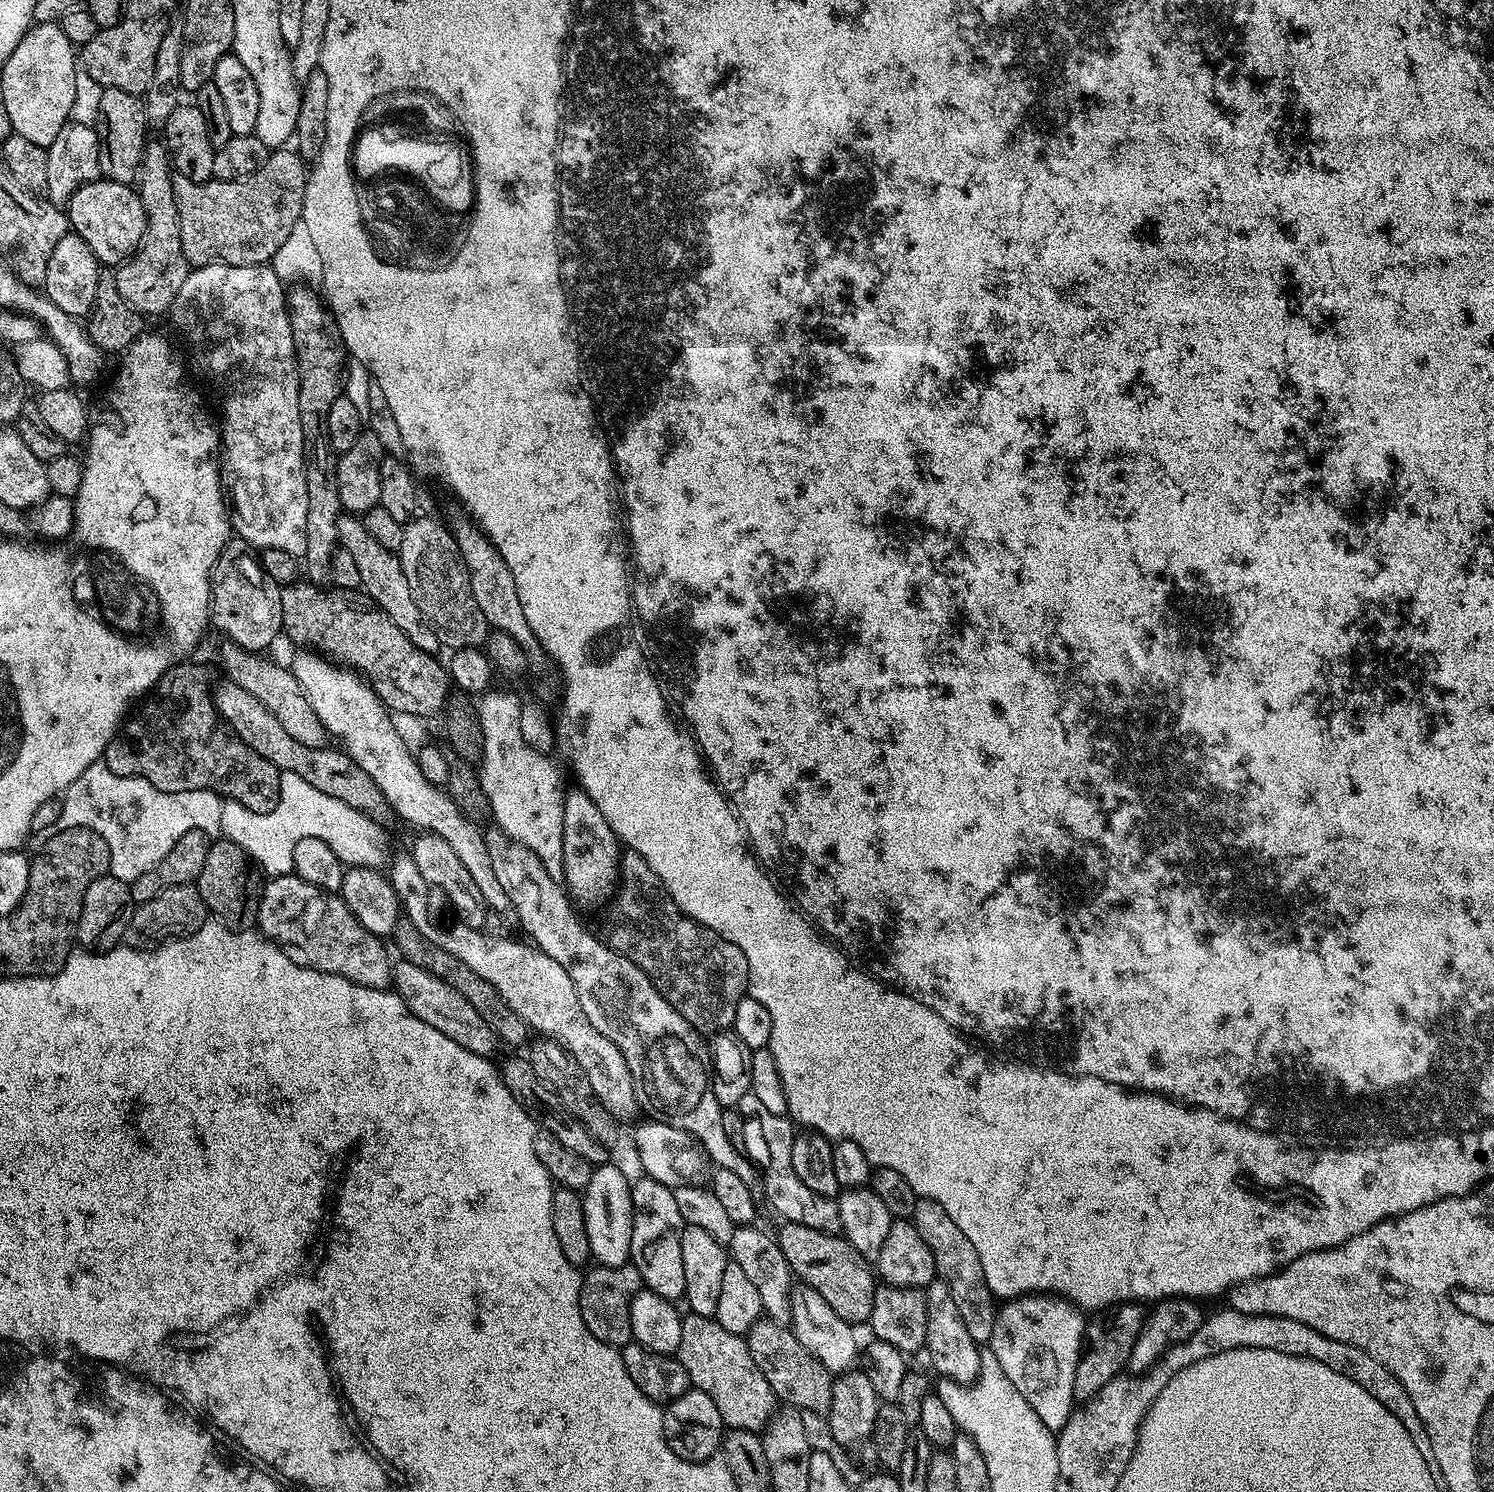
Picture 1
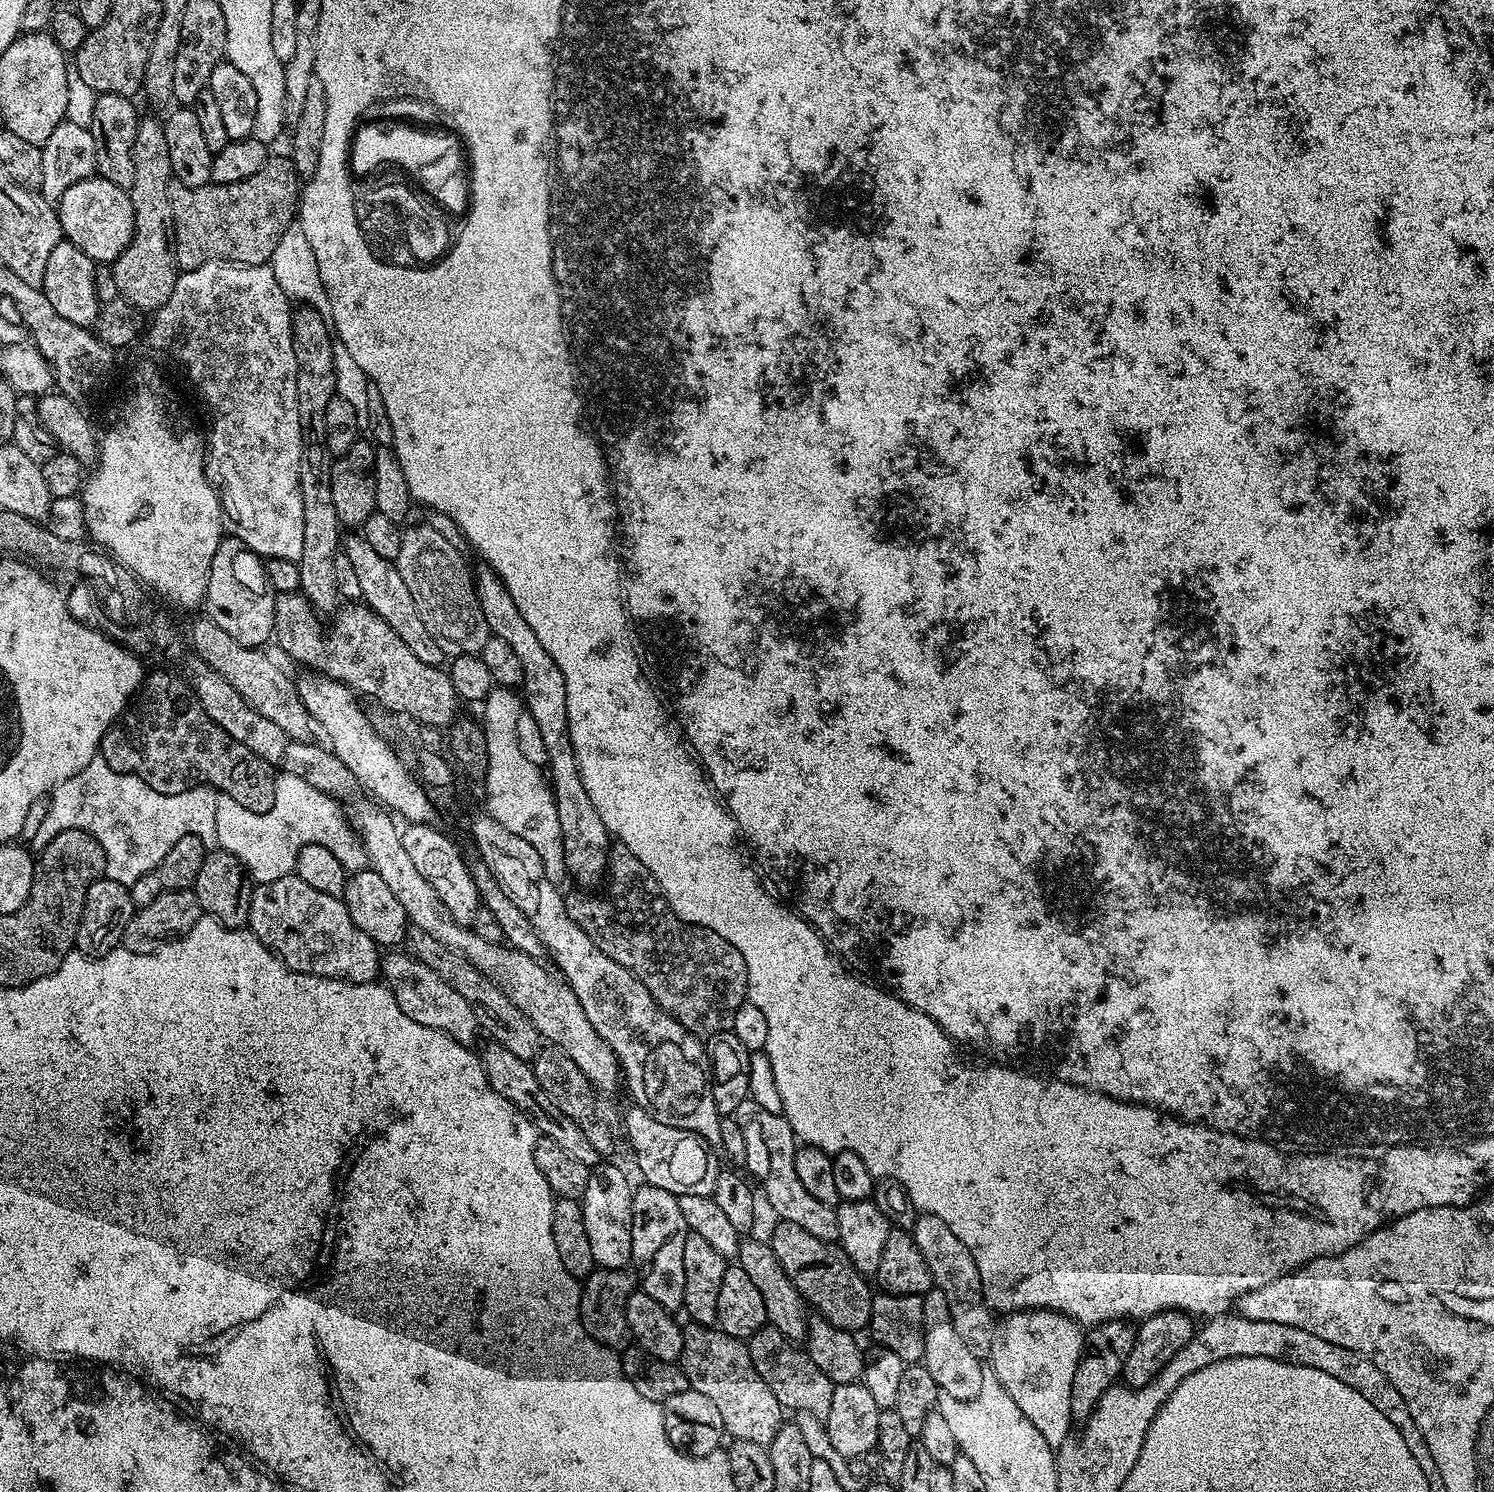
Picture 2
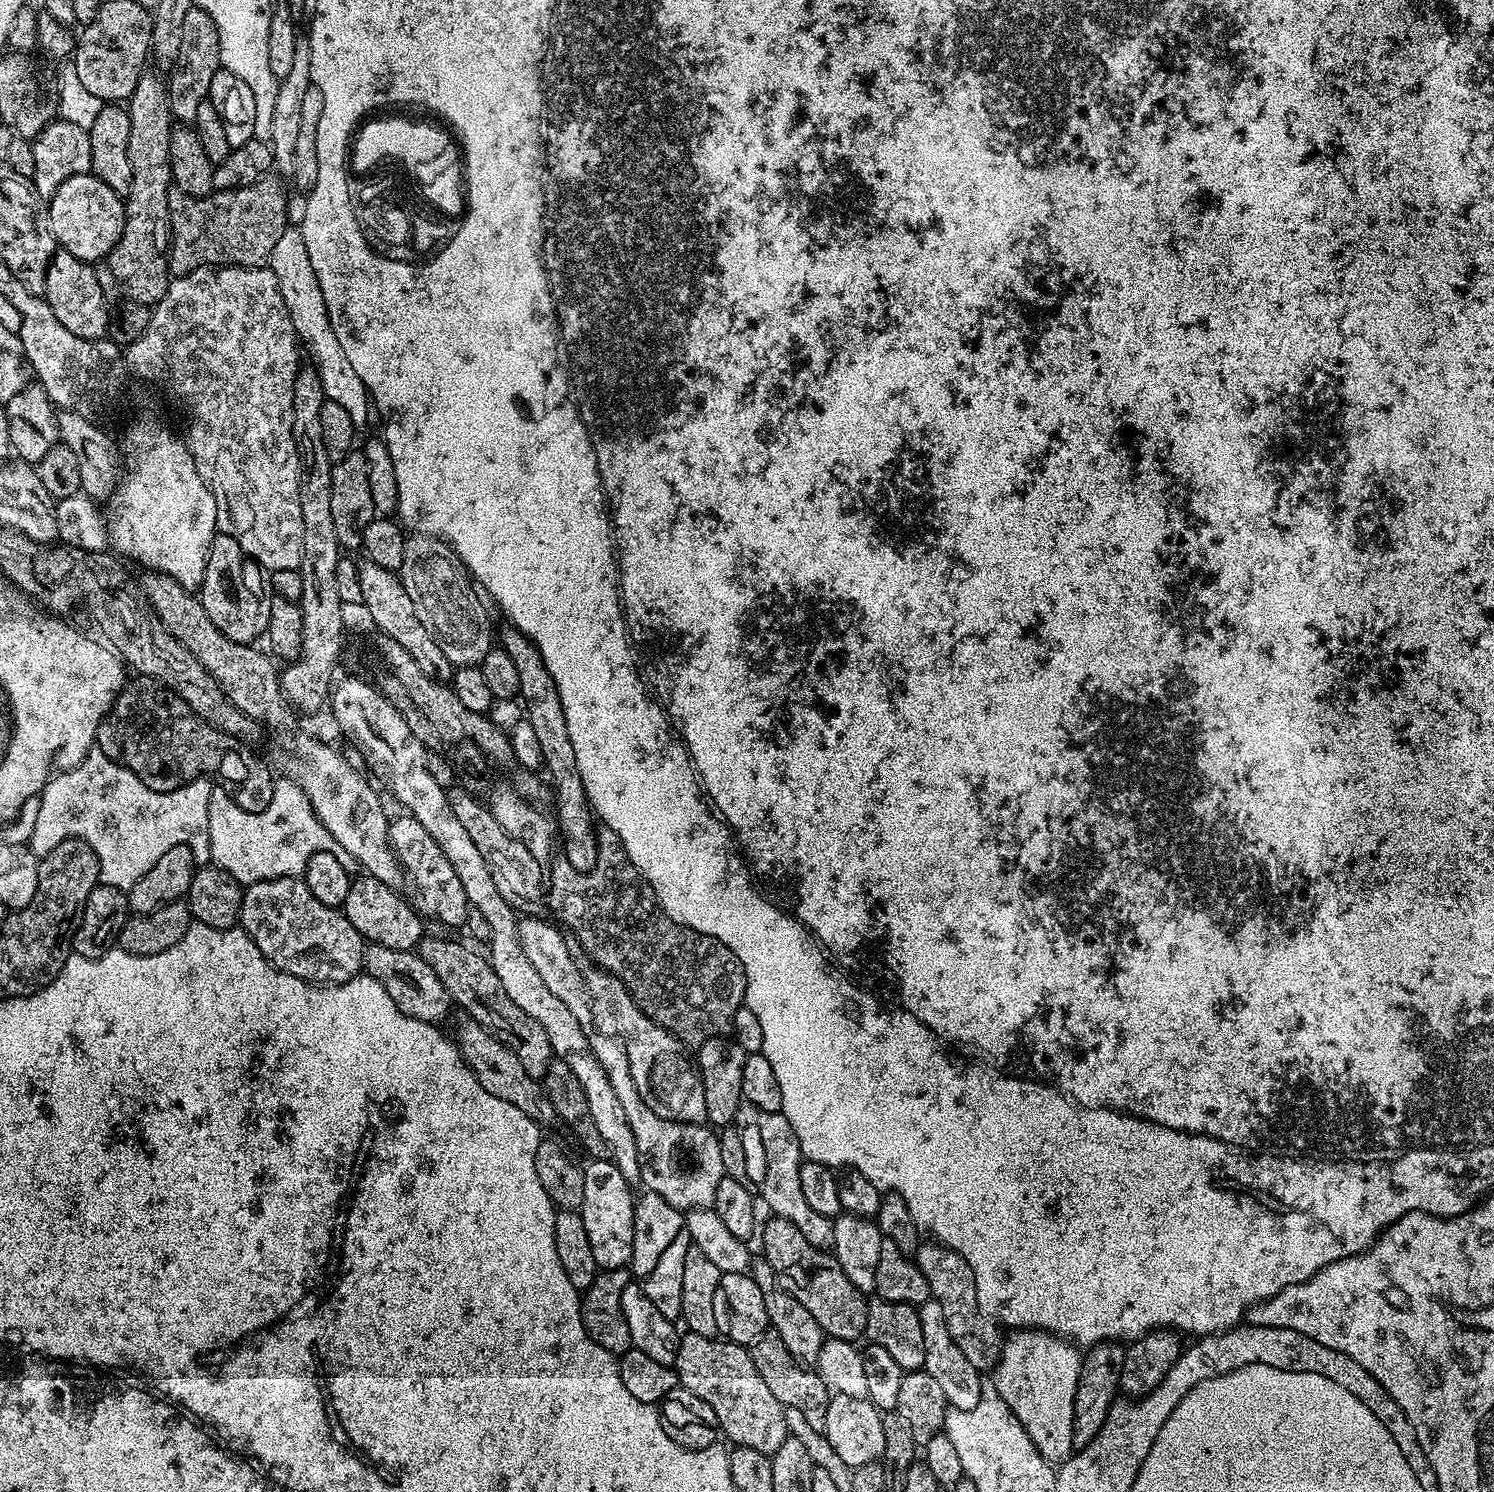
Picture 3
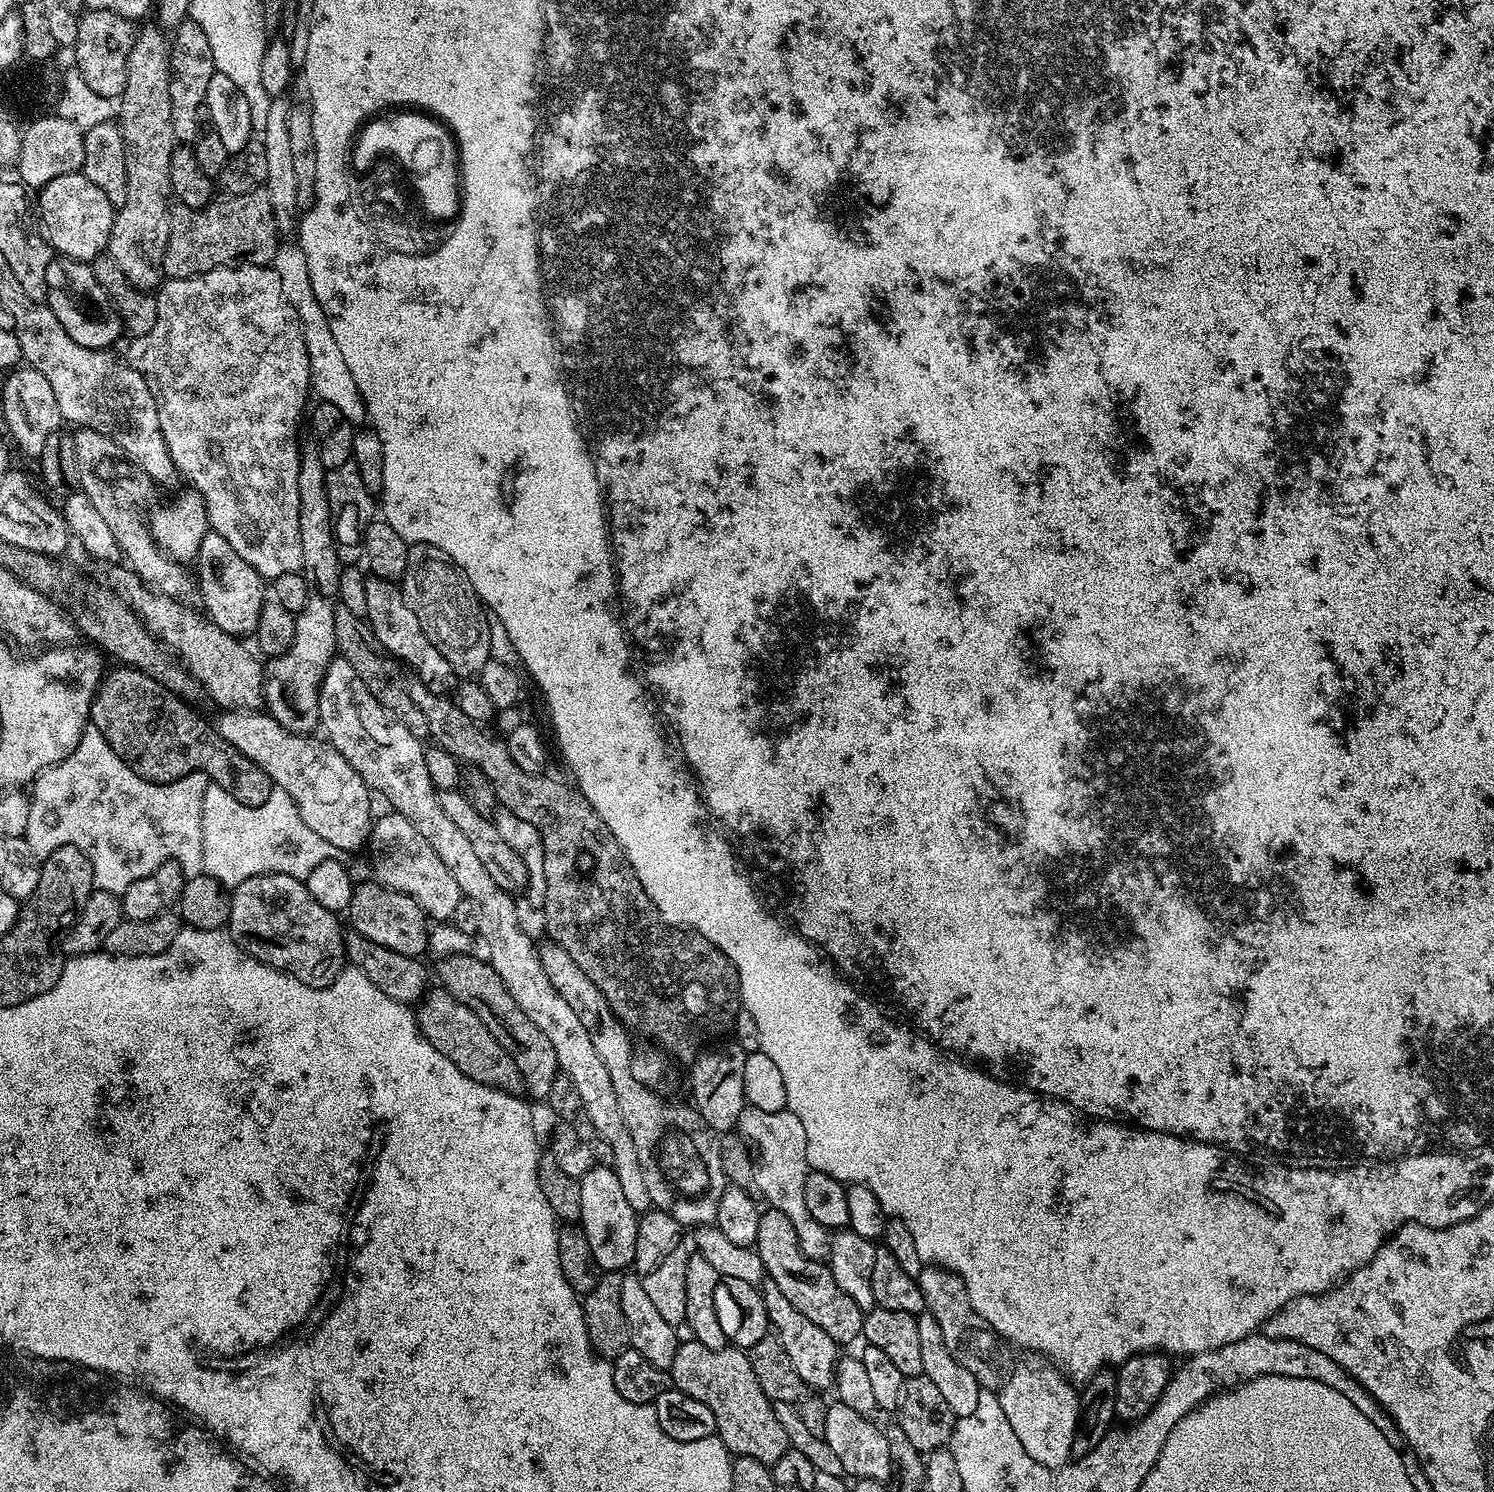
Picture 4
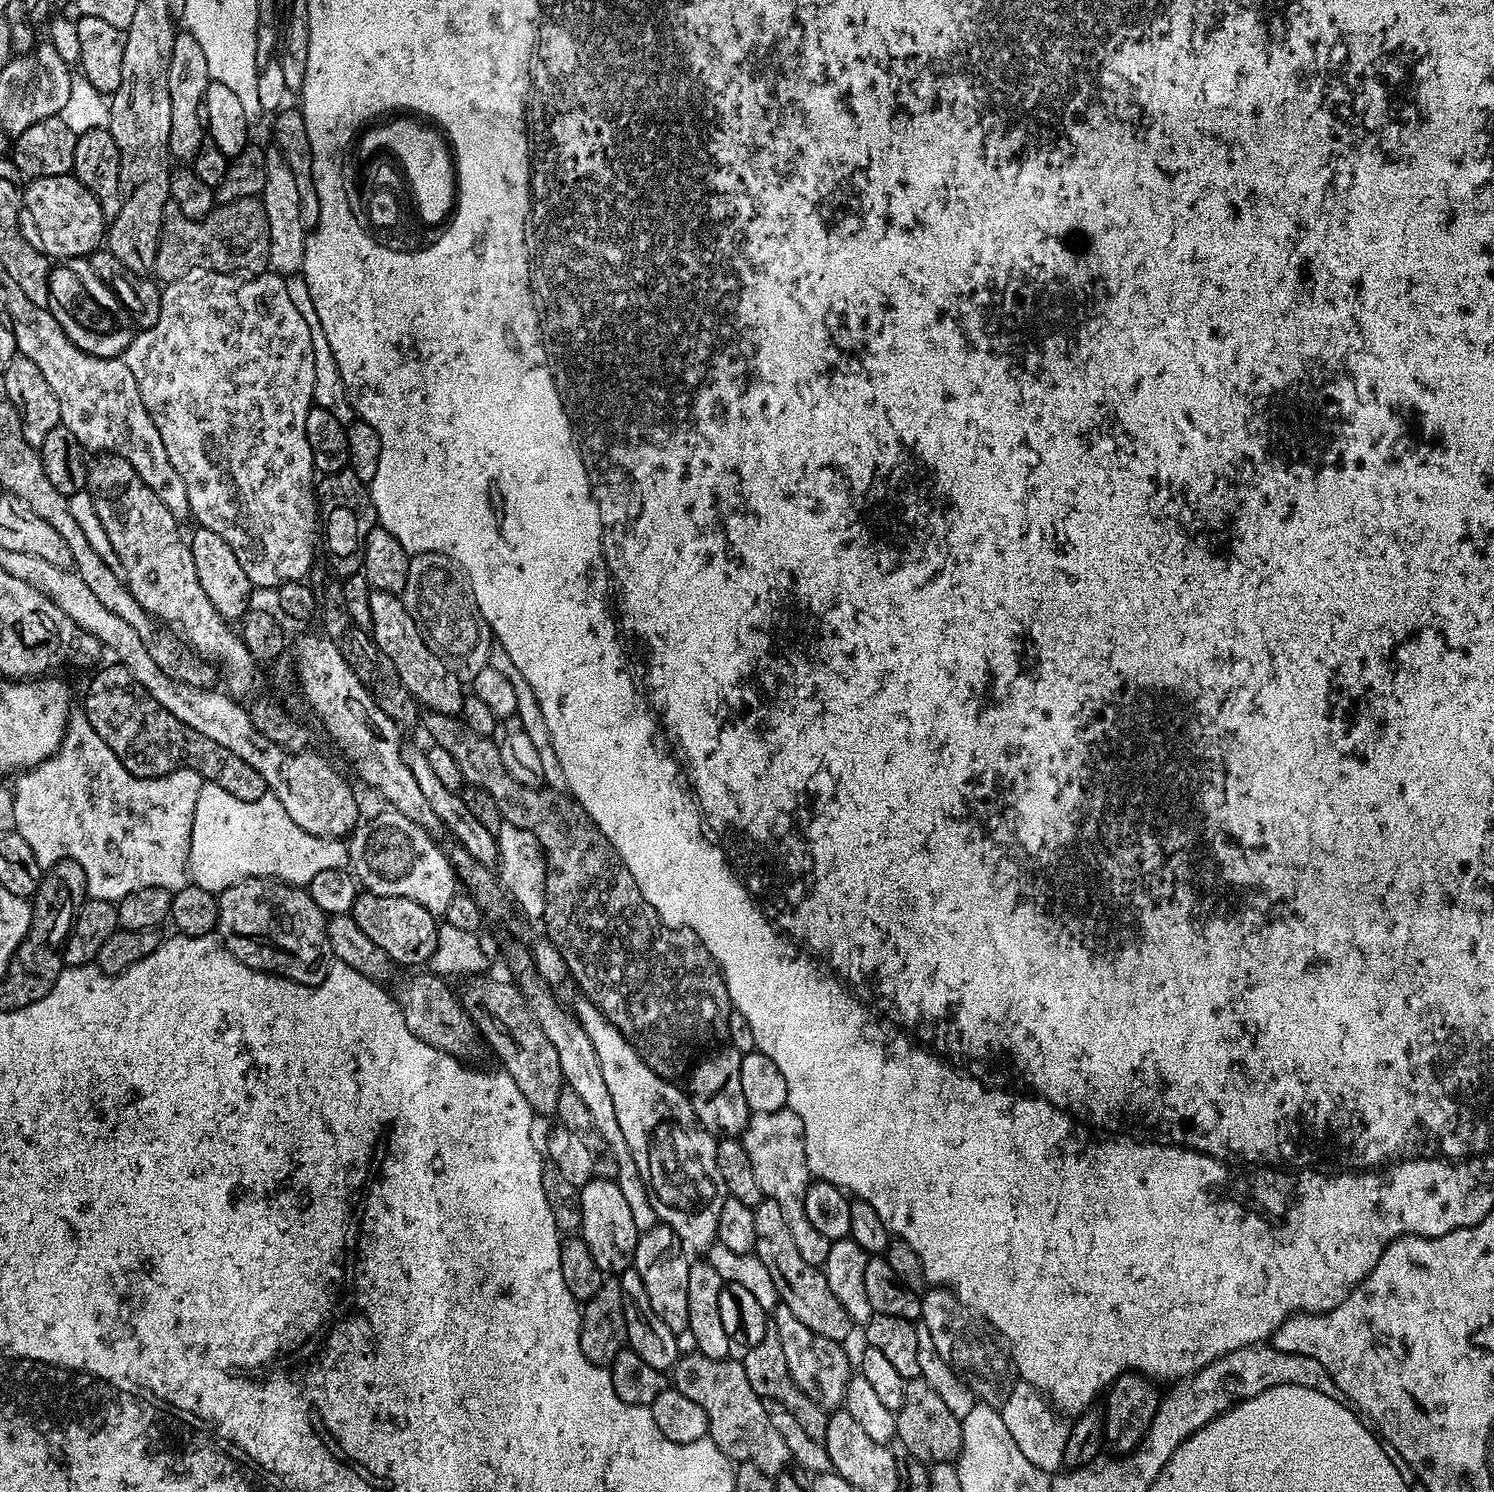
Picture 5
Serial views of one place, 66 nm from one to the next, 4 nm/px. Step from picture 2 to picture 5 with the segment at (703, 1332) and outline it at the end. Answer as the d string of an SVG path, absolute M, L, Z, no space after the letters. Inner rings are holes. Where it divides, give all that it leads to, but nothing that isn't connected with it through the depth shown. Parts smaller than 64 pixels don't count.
M695 1350L689 1352L689 1356L688 1353L681 1355L676 1361L670 1380L679 1392L686 1394L686 1398L698 1402L698 1406L706 1410L708 1435L718 1450L733 1462L753 1464L767 1476L779 1476L789 1467L792 1455L786 1442L782 1442L782 1434L778 1434L778 1430L774 1430L774 1422L770 1422L767 1403L746 1379L743 1363L735 1358L715 1360Z

